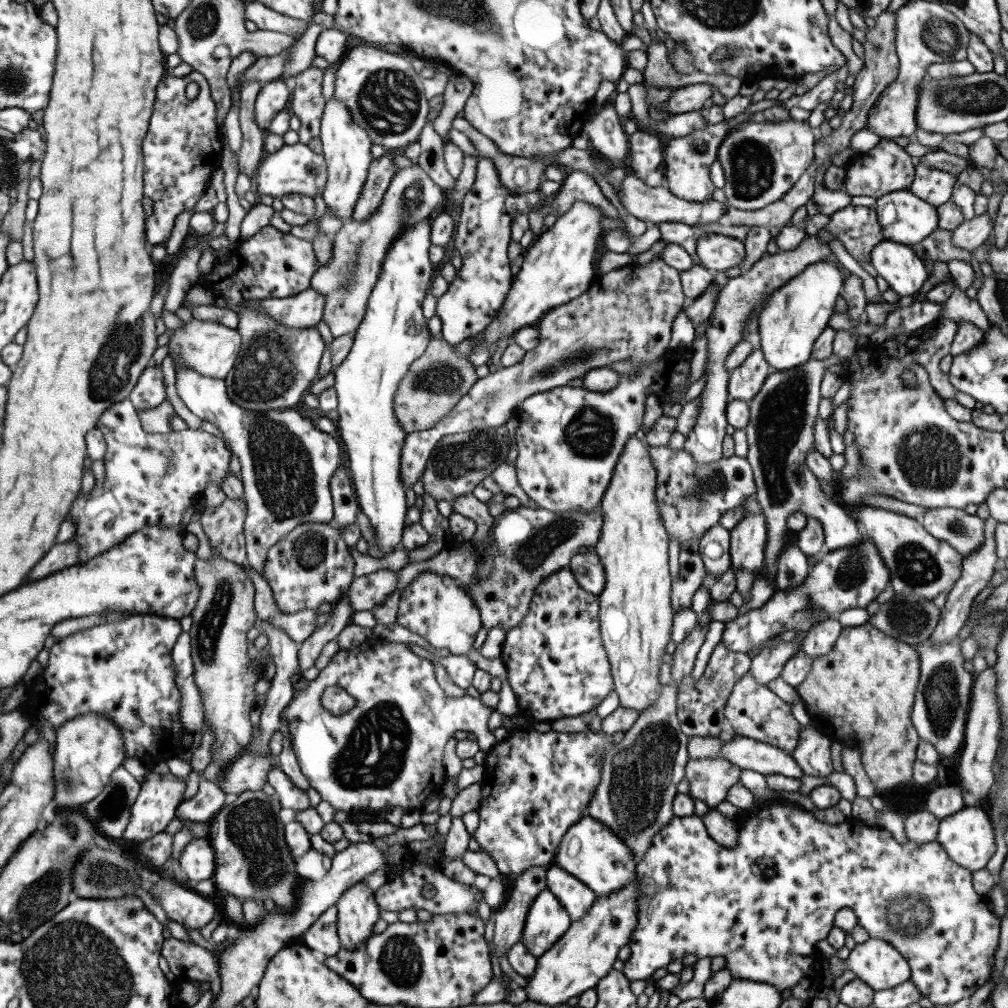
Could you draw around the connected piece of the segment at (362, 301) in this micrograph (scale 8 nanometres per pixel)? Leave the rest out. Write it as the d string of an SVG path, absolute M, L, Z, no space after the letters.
M416 159L411 161L415 163L395 171L379 207L367 221L349 220L342 224L333 237L329 263L318 267L310 278L310 286L323 295L322 319L333 338L354 334L357 330L368 296L379 276L385 252L391 242L395 242L397 234L444 208L445 192L421 170Z

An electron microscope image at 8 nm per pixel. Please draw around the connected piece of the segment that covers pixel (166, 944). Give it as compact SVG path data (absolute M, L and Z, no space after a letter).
M173 937L164 939L160 956L165 958L169 970L177 980L192 983L209 982L214 990L220 990L218 960L211 952L194 943L182 942Z

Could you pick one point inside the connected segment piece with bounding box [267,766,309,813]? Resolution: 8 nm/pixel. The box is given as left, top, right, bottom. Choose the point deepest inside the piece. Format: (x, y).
(289, 796)

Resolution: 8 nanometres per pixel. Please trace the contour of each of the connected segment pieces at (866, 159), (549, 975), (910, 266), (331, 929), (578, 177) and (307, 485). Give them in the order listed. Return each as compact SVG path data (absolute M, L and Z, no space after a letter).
M880 139L873 148L852 158L845 170L847 173L839 190L851 197L868 196L877 199L889 192L909 189L914 177L914 159L892 140Z
M636 874L636 878L617 892L596 897L586 913L579 920L571 922L557 942L536 959L534 972L526 979L524 987L527 1000L547 1006L565 1003L571 996L578 997L584 990L594 988L612 969L619 948L629 945L636 923L639 881L640 877Z
M883 239L869 254L869 264L898 296L916 292L927 278L922 260L909 247Z
M335 905L325 909L312 925L302 932L299 942L311 952L320 952L325 958L337 954L340 942L336 931Z
M572 170L563 179L560 190L551 202L551 210L554 213L551 215L560 217L567 212L573 202L587 202L587 204L599 208L599 212L605 218L614 220L617 223L617 229L623 230L627 234L629 242L633 242L634 238L626 230L617 210L605 199L603 192L599 191L599 186L594 178L581 170Z
M175 362L175 388L179 400L189 412L202 421L212 424L220 432L230 454L233 454L241 465L240 479L246 508L243 521L244 551L246 562L262 576L262 566L270 546L304 522L329 522L332 518L332 500L329 490L331 475L341 465L339 444L331 434L323 433L309 419L299 415L295 408L269 409L264 411L247 410L233 404L226 393L224 380L201 376L182 363Z

